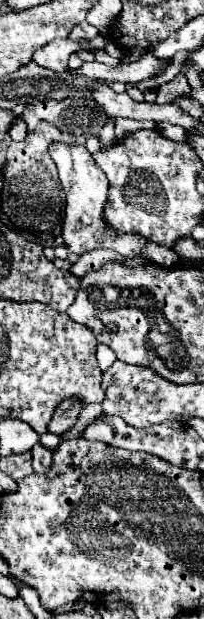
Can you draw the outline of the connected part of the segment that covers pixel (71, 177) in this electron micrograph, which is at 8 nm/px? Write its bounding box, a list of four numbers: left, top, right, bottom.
[51,143,179,267]

